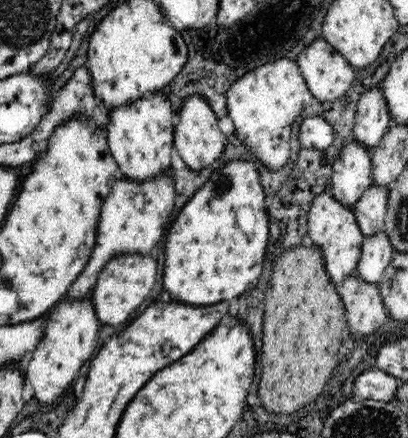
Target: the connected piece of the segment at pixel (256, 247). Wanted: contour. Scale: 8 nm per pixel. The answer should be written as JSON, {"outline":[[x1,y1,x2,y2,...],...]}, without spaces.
{"outline":[[231,161,223,165,211,174,211,177,205,184,197,190,191,197,191,200,185,204,175,217,171,228,167,232,165,238,165,264,163,266,163,290,169,293,171,301,185,303,191,306,209,306,218,302,237,300,240,294,251,290,257,284,259,276,261,276,261,268,263,268,263,258,265,258,265,248,267,248,267,240,269,240,269,218,267,212,263,208,263,200,266,200,265,191,259,180,258,166,252,161]]}

